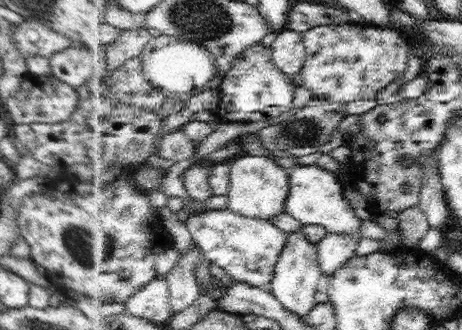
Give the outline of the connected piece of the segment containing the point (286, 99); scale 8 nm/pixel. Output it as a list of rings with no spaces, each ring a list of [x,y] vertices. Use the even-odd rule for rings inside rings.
[[[259,44],[247,49],[234,60],[230,74],[226,75],[220,86],[220,99],[215,113],[221,122],[226,123],[262,121],[280,117],[282,113],[294,107],[294,95],[298,87],[294,76],[284,73],[276,65],[272,46],[265,47]]]

